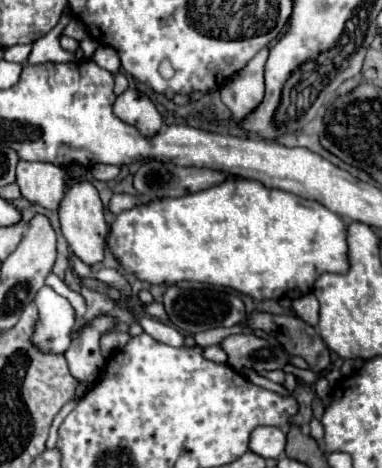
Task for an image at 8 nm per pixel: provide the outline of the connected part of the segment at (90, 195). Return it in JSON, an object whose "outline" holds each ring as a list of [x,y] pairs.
{"outline":[[[87,180],[77,182],[65,192],[65,198],[61,200],[61,206],[59,206],[59,220],[61,220],[63,236],[69,242],[71,252],[79,260],[83,260],[87,266],[95,266],[105,260],[105,238],[109,234],[109,226],[105,220],[105,212],[103,212],[99,194],[91,182]]]}

